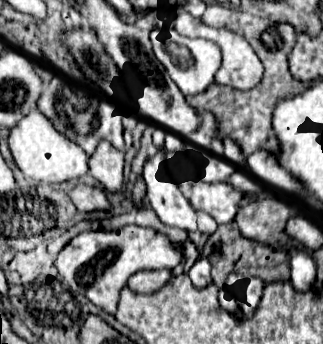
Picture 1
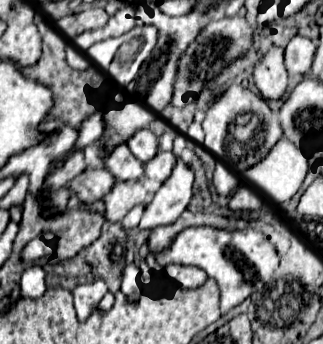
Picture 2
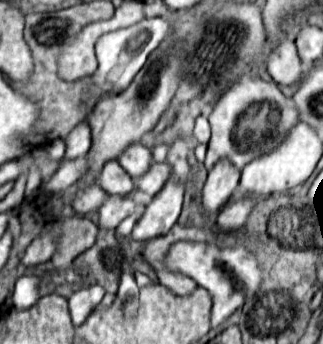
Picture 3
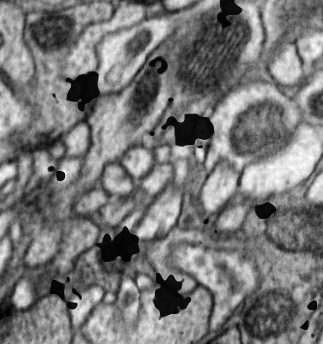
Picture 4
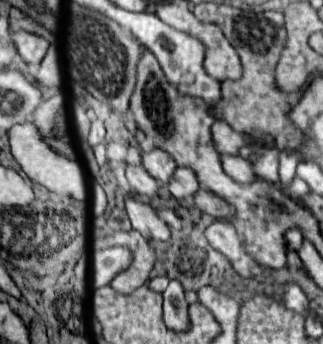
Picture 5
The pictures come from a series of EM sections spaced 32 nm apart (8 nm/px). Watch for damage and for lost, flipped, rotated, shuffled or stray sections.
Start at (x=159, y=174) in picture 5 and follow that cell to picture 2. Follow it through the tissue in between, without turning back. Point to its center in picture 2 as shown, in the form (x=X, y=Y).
(x=144, y=145)

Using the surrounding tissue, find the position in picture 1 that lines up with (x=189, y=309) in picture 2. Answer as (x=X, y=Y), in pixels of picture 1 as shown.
(x=145, y=311)

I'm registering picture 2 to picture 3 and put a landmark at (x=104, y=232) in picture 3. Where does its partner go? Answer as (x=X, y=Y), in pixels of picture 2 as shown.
(x=112, y=222)

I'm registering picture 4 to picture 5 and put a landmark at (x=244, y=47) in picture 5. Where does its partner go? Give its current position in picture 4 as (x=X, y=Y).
(x=63, y=46)

